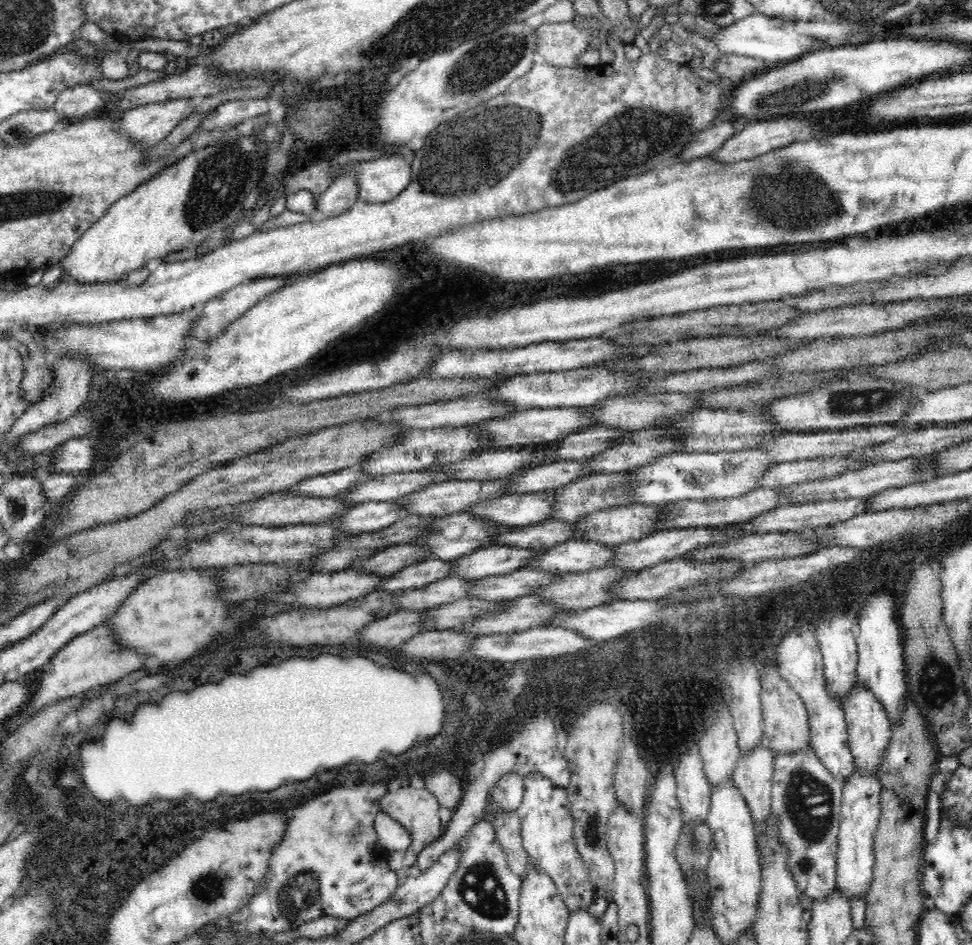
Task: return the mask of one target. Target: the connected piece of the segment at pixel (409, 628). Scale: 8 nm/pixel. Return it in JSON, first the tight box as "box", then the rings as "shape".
{"box":[357,609,426,647],"shape":[[[402,609],[390,616],[380,617],[380,620],[370,622],[368,626],[359,630],[357,636],[364,642],[371,642],[378,646],[398,647],[419,632],[426,631],[420,623],[422,616],[424,612]]]}

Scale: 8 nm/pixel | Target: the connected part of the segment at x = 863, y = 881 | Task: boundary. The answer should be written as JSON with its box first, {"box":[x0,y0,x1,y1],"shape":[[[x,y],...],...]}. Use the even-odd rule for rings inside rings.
{"box":[837,769,881,900],"shape":[[[854,769],[849,779],[843,784],[841,796],[841,819],[837,836],[837,888],[848,899],[862,897],[865,900],[873,879],[874,835],[881,815],[881,782],[874,775],[864,775],[864,771]]]}

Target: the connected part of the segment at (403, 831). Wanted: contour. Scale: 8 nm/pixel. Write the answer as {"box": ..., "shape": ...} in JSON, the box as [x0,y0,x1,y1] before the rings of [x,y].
{"box":[374,810,412,853],"shape":[[[382,810],[376,815],[374,826],[380,847],[386,853],[406,851],[412,845],[412,835],[408,829]]]}

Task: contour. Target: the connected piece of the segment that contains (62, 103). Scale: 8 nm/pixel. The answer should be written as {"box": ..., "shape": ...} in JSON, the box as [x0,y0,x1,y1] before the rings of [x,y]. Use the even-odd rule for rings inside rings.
{"box":[55,86,106,122],"shape":[[[76,86],[76,88],[66,88],[58,96],[55,104],[55,112],[60,120],[66,118],[72,122],[84,121],[90,117],[96,117],[106,103],[99,97],[99,93],[92,90],[91,86]]]}

